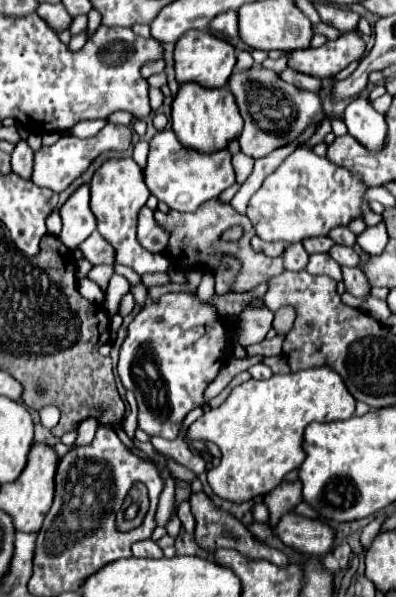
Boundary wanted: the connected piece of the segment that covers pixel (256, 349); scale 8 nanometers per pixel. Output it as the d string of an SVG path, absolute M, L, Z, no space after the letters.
M275 336L273 340L263 340L261 344L255 344L247 350L247 354L263 354L263 356L275 356L281 354L281 344L285 336Z

